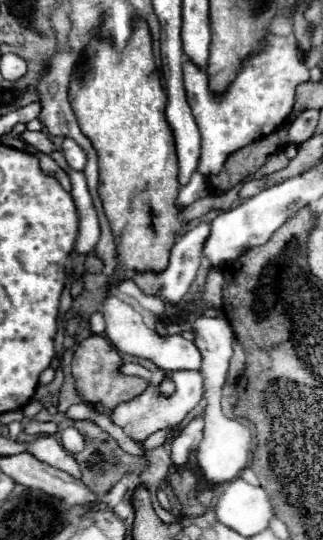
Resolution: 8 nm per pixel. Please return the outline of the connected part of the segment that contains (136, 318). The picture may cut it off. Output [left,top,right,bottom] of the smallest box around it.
[102,296,202,370]

